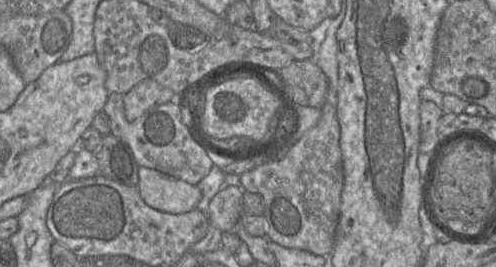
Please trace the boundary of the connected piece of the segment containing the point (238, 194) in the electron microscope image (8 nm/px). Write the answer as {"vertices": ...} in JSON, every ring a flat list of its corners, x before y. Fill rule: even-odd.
{"vertices":[[229,186,220,190,209,203,207,216,210,223,222,232,233,231,242,215,244,192,242,186]]}

